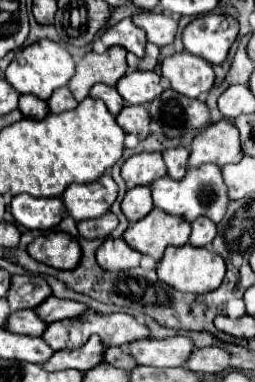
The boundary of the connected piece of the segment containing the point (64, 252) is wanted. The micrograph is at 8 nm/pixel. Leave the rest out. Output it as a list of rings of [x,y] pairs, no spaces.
[[[51,231],[37,237],[27,251],[35,261],[63,271],[75,269],[81,261],[81,247],[77,239],[63,231]]]

